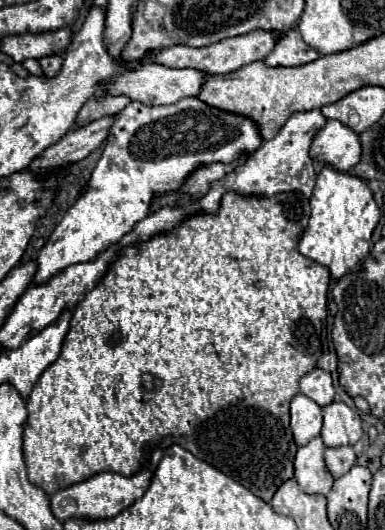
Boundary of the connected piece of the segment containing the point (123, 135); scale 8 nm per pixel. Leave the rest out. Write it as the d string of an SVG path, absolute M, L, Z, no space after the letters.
M196 97L160 107L132 101L114 115L104 153L92 171L86 193L66 211L64 219L40 249L32 285L44 285L66 267L90 263L106 249L120 243L120 239L150 213L152 197L180 187L196 167L214 161L230 163L242 153L256 151L260 143L262 137L254 121L208 107Z

